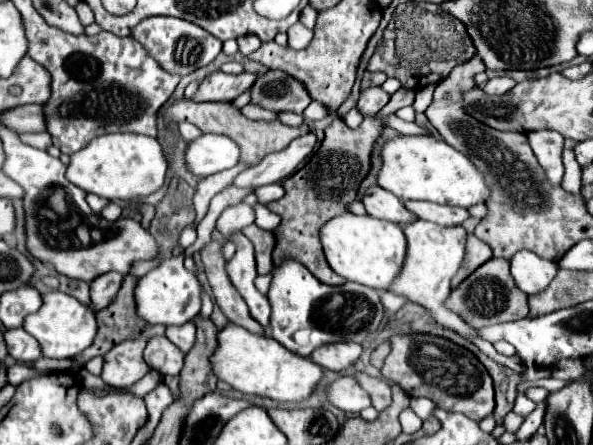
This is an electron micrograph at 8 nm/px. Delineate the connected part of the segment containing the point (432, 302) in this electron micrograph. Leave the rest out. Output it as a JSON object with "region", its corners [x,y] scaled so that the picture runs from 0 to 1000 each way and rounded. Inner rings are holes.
{"region":[[[707,492],[707,497],[700,497],[700,501],[683,510],[683,533],[686,533],[686,587],[680,596],[680,613],[666,627],[666,640],[659,640],[656,654],[683,663],[690,676],[713,685],[740,726],[747,726],[757,739],[767,739],[771,748],[777,748],[784,757],[798,757],[798,771],[811,789],[818,789],[821,798],[835,802],[848,820],[855,820],[855,825],[868,829],[872,838],[879,838],[882,834],[882,816],[872,802],[848,802],[848,798],[841,798],[821,771],[821,762],[808,757],[798,735],[791,735],[774,708],[767,708],[764,699],[757,699],[750,690],[750,672],[761,658],[761,627],[774,609],[774,600],[781,591],[781,578],[784,578],[784,546],[788,546],[784,515],[777,506],[771,506],[771,510],[744,510],[737,501]]]}

